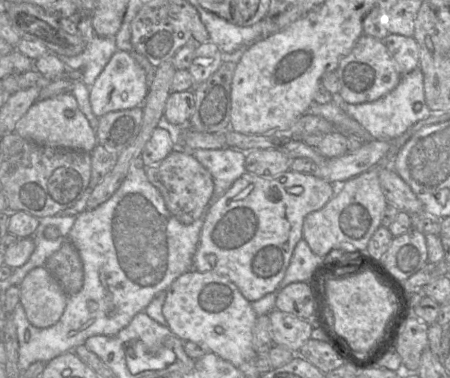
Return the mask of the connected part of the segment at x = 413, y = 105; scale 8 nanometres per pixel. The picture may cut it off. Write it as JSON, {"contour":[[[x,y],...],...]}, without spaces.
{"contour":[[[419,67],[403,75],[396,88],[380,99],[360,104],[341,102],[341,108],[348,116],[356,120],[372,139],[380,141],[391,141],[398,138],[412,125],[432,114],[425,101],[424,78]]]}

